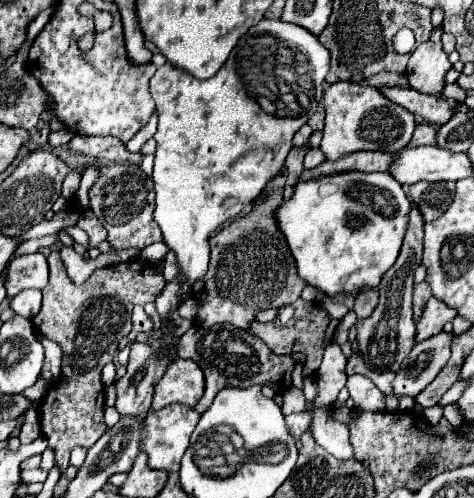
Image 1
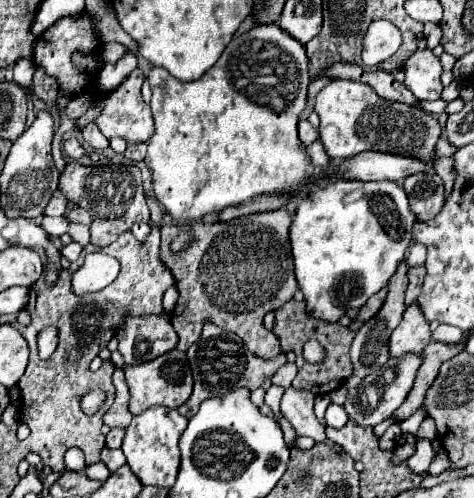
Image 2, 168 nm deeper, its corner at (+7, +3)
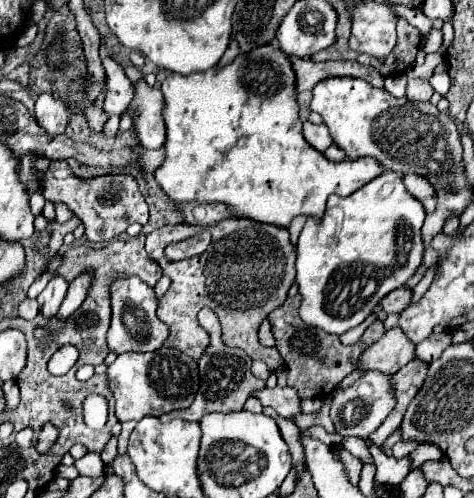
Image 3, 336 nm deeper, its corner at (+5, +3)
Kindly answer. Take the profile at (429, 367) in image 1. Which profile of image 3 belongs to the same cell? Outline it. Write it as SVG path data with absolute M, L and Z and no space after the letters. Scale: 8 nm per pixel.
M367 372L359 380L355 380L349 388L337 388L331 396L329 416L335 424L335 432L341 436L357 436L367 438L379 424L387 418L391 408L395 406L395 398L391 396L391 376L379 376L379 372Z

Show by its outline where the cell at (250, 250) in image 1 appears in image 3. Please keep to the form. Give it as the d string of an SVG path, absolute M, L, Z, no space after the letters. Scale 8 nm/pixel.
M225 218L215 226L207 228L213 234L209 248L193 258L169 262L165 257L165 248L172 242L184 238L184 231L190 230L193 237L204 230L203 226L165 225L157 228L147 236L145 250L155 262L161 266L163 274L175 278L169 290L159 298L157 316L169 328L169 338L165 346L179 348L193 360L199 360L205 352L205 330L197 324L197 312L209 306L221 322L223 344L231 348L241 348L253 360L263 360L271 370L283 366L283 358L277 348L265 348L257 340L259 324L271 314L271 310L279 308L287 290L295 280L295 250L289 242L289 232L279 226L251 222L247 218Z

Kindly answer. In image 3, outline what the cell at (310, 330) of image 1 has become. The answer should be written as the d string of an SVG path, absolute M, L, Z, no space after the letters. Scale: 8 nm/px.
M293 296L287 298L283 306L273 310L269 314L271 330L277 340L277 350L287 366L287 386L295 388L299 398L323 398L331 394L347 374L353 372L351 360L355 360L355 356L361 356L363 350L367 350L385 334L383 322L373 322L355 346L343 346L339 342L339 336L305 326L299 318L299 304L301 296Z

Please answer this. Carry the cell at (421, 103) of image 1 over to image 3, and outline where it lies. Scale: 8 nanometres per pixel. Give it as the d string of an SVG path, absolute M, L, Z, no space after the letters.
M291 58L291 66L295 70L295 88L297 92L303 90L313 90L317 82L323 78L333 78L333 76L351 76L351 78L361 78L373 84L375 88L383 88L383 76L371 66L363 66L359 62L321 62L315 64L309 58Z

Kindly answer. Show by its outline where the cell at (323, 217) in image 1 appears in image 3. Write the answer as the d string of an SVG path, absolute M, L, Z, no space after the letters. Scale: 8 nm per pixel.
M383 172L347 198L331 196L321 220L307 220L297 244L297 284L303 296L299 316L305 324L329 334L343 334L359 326L373 308L391 292L401 288L415 274L423 260L421 226L425 208L403 186L397 172Z

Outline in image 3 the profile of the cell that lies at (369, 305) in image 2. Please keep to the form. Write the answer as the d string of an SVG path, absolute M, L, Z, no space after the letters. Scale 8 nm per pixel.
M397 288L395 292L389 292L389 296L385 296L381 300L381 306L387 314L393 314L393 312L403 312L407 306L411 304L411 288Z

